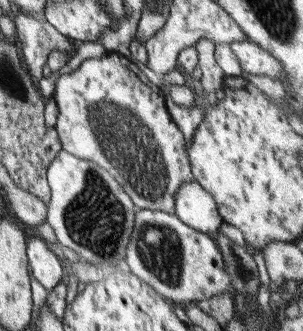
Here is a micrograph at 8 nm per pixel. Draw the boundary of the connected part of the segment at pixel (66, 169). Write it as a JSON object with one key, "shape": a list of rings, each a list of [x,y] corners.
{"shape":[[[61,149],[47,169],[51,198],[47,204],[47,223],[52,226],[60,245],[75,251],[82,261],[112,269],[126,257],[126,251],[135,225],[137,205],[124,188],[103,167],[94,161],[80,159]]]}

